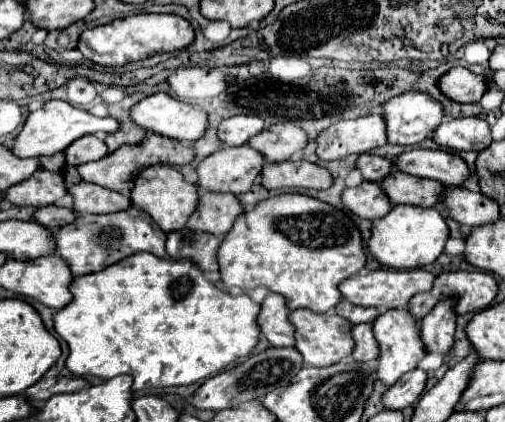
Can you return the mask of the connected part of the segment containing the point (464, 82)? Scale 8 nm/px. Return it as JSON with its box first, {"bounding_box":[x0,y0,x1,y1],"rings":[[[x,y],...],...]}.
{"bounding_box":[437,66,487,102],"rings":[[[455,66],[445,72],[437,80],[437,86],[441,94],[453,102],[477,102],[487,92],[487,80],[463,66]]]}

